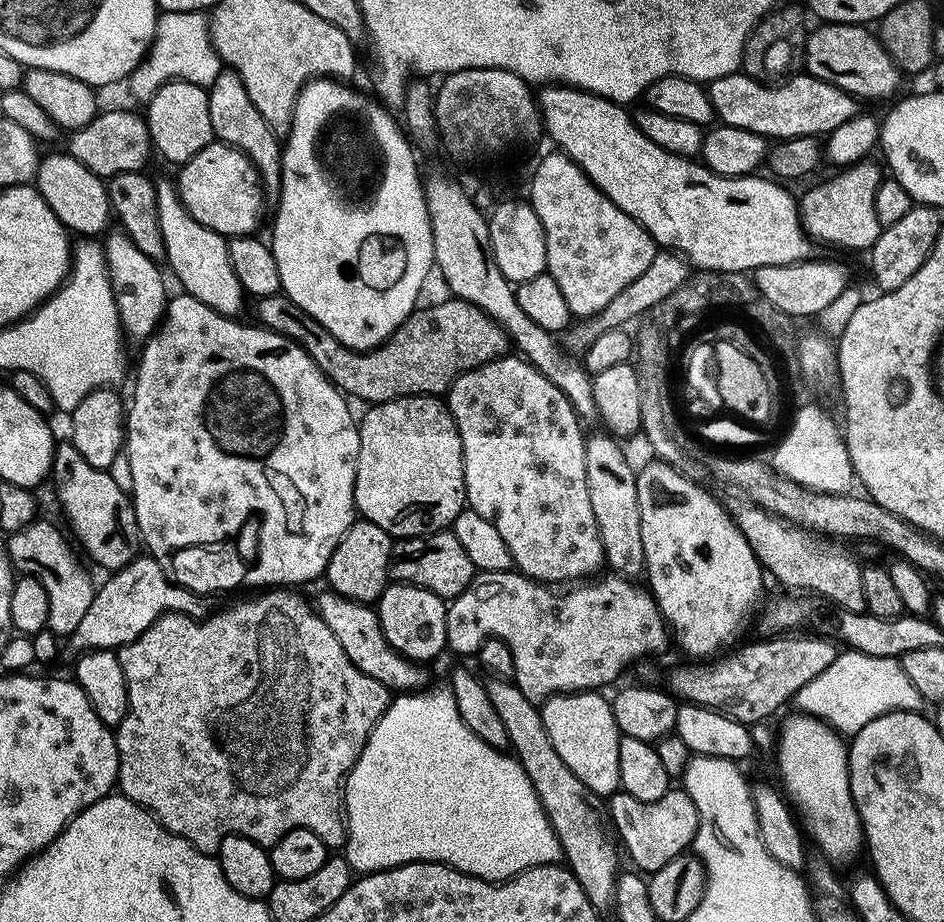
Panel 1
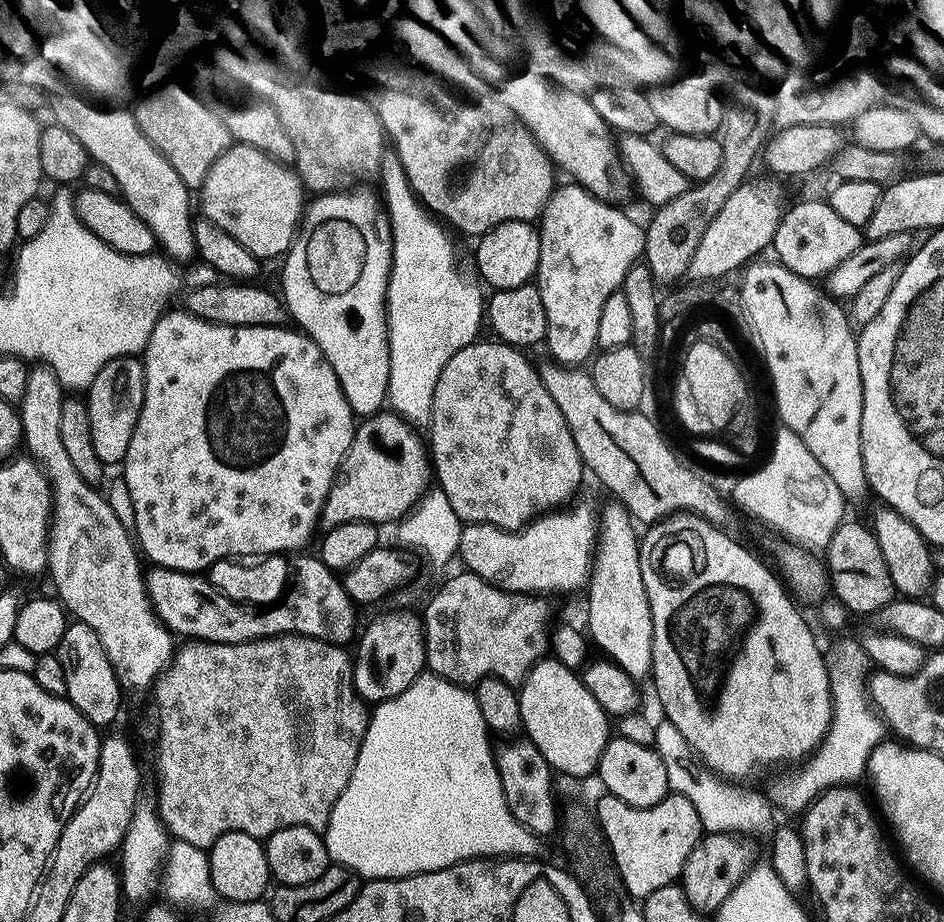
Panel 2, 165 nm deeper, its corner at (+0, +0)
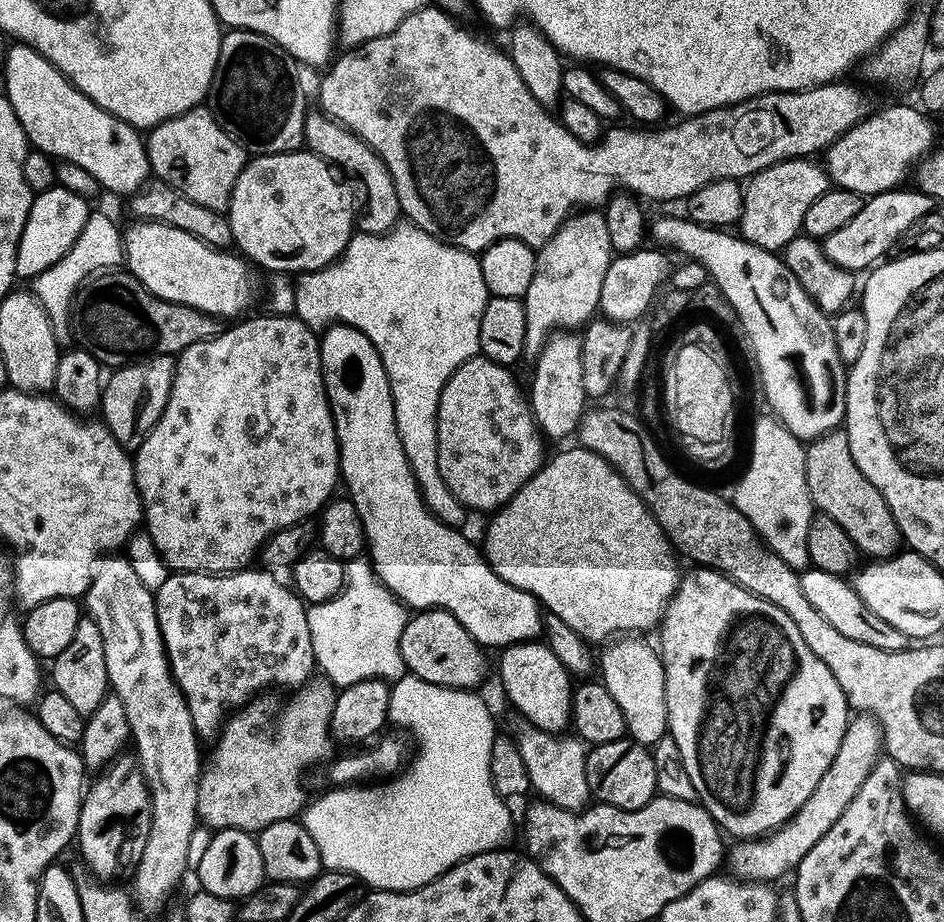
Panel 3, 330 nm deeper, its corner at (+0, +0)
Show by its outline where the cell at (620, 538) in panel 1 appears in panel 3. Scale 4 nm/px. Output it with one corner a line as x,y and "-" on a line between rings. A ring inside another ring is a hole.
616,638
604,649
605,652
598,656
598,676
600,672
599,679
604,688
610,690
610,698
614,698
622,709
627,735
637,744
656,745
668,732
664,663
660,660
659,651
653,645
651,648
644,638

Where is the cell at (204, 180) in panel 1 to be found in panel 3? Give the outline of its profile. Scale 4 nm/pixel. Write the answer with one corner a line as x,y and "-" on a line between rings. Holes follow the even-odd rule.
307,150
253,155
245,163
242,174
238,174
238,182
234,182
226,209
235,247
240,247
239,251
253,265
269,268
272,274
318,272
339,260
354,235
354,200
352,204
351,190
335,174
333,165

